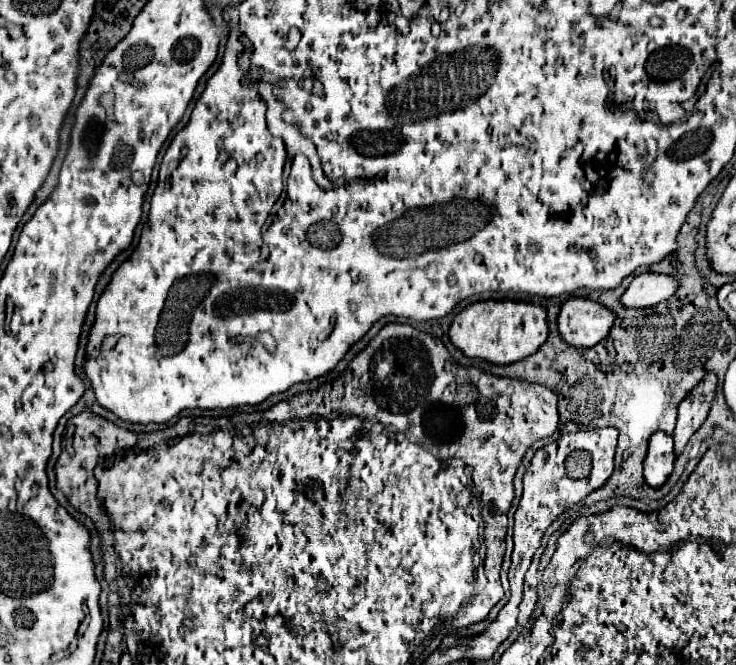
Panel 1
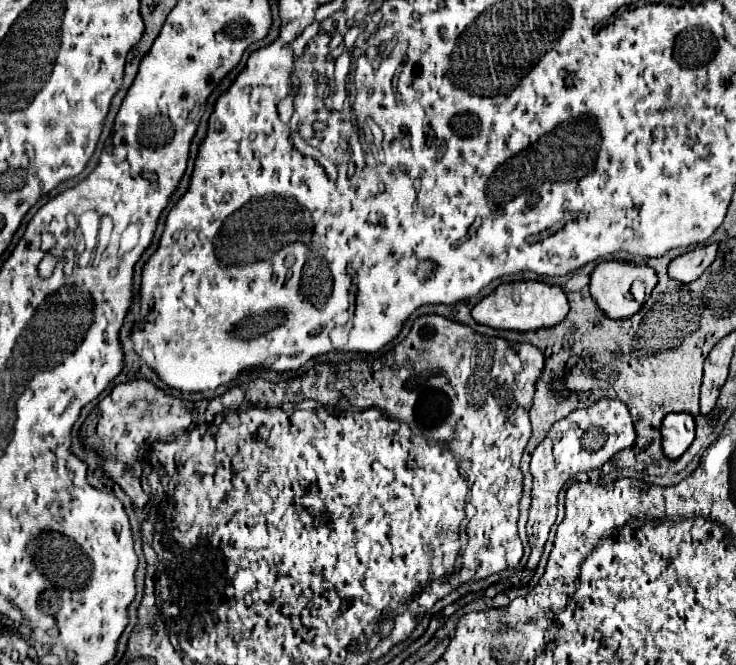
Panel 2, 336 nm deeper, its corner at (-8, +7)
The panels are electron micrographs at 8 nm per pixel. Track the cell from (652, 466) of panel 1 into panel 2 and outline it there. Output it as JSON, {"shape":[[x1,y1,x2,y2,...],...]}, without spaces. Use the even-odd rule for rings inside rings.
{"shape":[[672,412,662,422,662,448,672,460,680,458,694,440,694,418,686,412]]}

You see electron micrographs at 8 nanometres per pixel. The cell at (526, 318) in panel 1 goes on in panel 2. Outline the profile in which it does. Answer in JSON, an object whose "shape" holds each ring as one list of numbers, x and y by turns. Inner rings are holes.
{"shape":[[544,282,500,284,492,294,482,298,472,308,472,318,478,324,486,324,492,328,502,328,502,330,520,330,520,332,554,326,562,322,566,314,568,314,568,300,566,300,564,290,560,286,550,286]]}

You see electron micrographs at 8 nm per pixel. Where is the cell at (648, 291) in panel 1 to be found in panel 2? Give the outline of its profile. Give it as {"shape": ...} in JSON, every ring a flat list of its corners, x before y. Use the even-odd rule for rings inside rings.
{"shape":[[714,242,708,246,696,246,696,248,684,252,682,256,678,256,670,262,668,276,682,284,694,282,714,262,716,250,718,250,718,244]]}

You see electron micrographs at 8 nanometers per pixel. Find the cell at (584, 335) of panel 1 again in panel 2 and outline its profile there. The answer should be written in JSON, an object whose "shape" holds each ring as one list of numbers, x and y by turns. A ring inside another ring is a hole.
{"shape":[[608,260,608,262,602,262,594,268,592,272,592,280,590,280,590,292,596,300,596,304,610,316,610,318,630,318,632,314,636,314,642,304,638,304,634,298,632,298,632,282,634,280,644,280,646,282,646,294,652,292,652,288,658,284,658,276,656,272,650,268,650,266,644,266,644,264,634,264,634,262,624,262,624,260]]}

